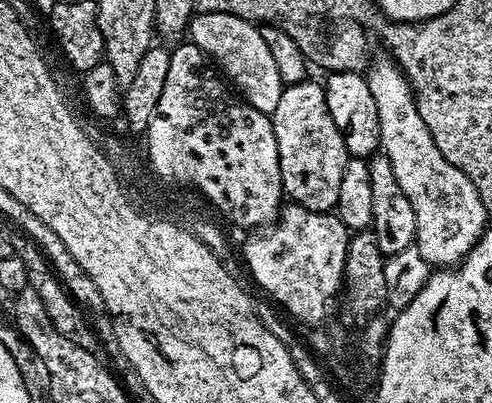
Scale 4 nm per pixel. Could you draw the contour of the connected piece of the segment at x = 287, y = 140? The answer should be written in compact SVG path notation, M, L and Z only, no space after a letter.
M305 80L285 85L282 100L271 114L274 136L278 140L278 160L285 195L293 203L310 212L327 214L335 211L338 191L342 188L342 172L349 152L326 108L324 87L318 81Z

